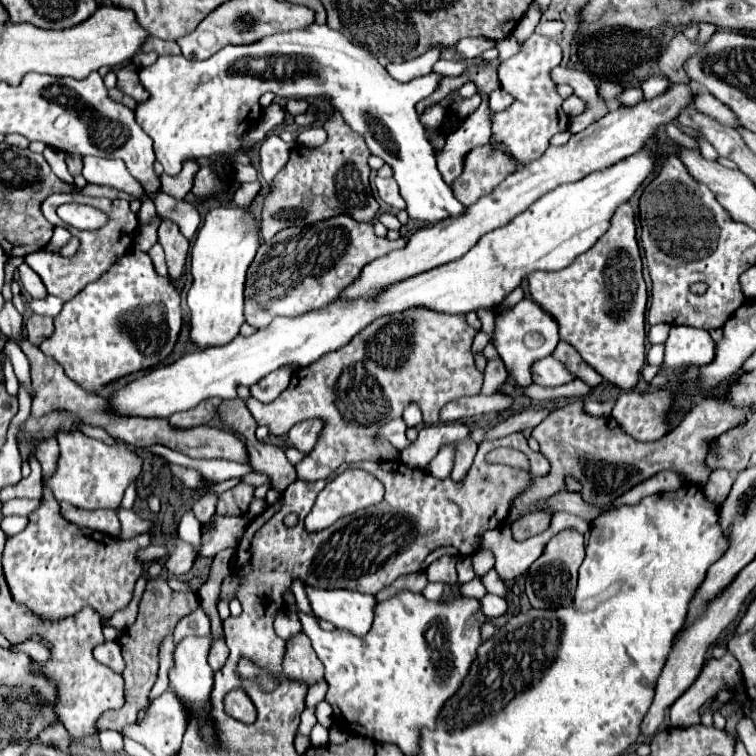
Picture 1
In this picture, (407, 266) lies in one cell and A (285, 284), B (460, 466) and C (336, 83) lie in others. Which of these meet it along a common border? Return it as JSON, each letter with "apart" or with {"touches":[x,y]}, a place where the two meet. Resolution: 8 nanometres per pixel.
{"A":{"touches":[371,262]},"B":"apart","C":{"touches":[445,218]}}

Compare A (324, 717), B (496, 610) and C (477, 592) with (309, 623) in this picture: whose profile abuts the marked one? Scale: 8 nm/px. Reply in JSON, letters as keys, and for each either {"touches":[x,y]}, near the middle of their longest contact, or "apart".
{"A":{"touches":[332,709]},"B":{"touches":[481,612]},"C":{"touches":[469,597]}}

